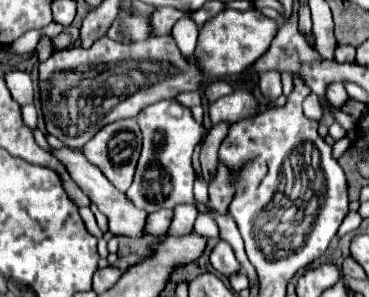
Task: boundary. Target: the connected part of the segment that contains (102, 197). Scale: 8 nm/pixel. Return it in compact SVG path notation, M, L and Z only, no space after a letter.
M53 150L53 154L67 166L71 178L81 186L81 190L91 198L91 202L97 204L97 208L107 216L109 220L109 230L115 234L115 236L131 236L131 238L141 238L143 236L143 226L145 226L145 220L147 220L147 212L145 210L139 210L133 206L133 202L123 194L119 192L105 176L103 172L93 166L81 152L73 152L73 150Z

